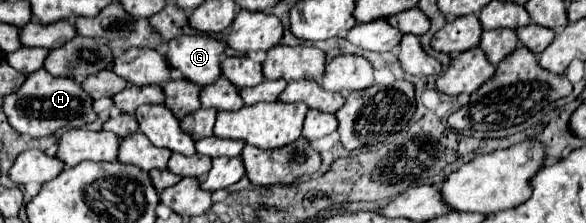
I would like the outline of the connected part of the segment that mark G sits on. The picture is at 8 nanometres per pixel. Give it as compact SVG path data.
M210 34L180 36L168 42L166 60L172 68L180 70L190 82L208 86L222 74L220 62L224 50L226 42Z

